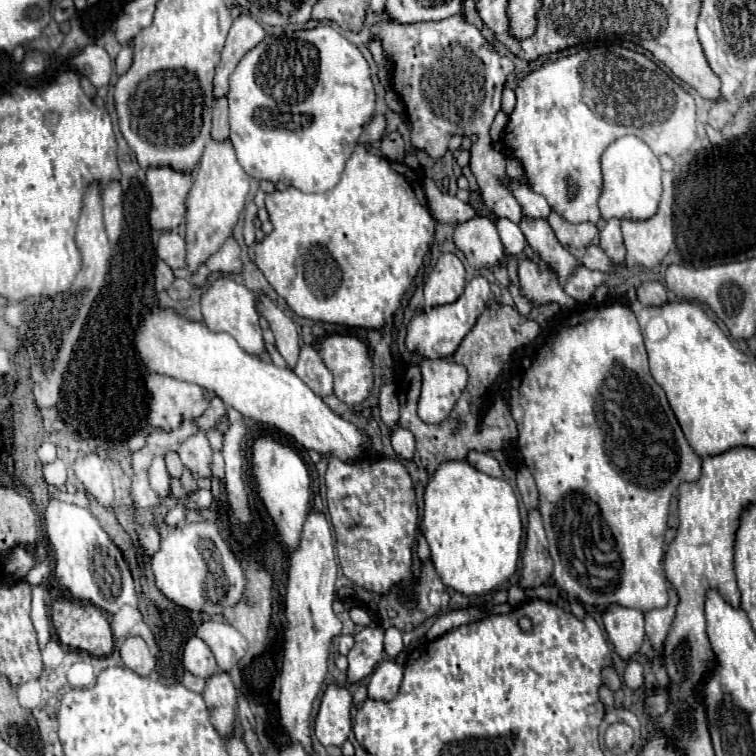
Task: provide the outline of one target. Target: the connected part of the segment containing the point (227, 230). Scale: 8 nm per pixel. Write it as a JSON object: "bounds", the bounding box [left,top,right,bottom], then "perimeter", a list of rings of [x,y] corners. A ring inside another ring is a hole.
{"bounds":[187,140,249,272],"perimeter":[[[211,140],[205,146],[199,170],[195,172],[193,188],[187,196],[187,264],[189,272],[195,266],[201,266],[219,246],[231,236],[233,226],[239,220],[239,214],[245,206],[245,198],[249,194],[249,176],[241,168],[235,158],[235,150],[231,140]]]}

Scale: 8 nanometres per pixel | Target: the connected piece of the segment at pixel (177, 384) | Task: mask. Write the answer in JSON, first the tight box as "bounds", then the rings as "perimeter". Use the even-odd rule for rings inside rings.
{"bounds":[147,374,207,428],"perimeter":[[[161,374],[147,376],[147,390],[151,392],[151,428],[175,428],[183,418],[199,418],[207,408],[203,388],[191,382],[175,380]]]}

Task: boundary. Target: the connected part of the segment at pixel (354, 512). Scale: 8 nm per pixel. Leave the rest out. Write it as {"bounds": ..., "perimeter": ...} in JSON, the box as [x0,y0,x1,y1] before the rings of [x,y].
{"bounds":[325,456,419,594],"perimeter":[[[331,456],[325,474],[325,484],[327,484],[327,506],[337,536],[337,554],[345,576],[353,584],[369,592],[387,594],[387,590],[395,582],[399,582],[399,578],[411,574],[411,566],[413,566],[413,544],[415,544],[415,528],[419,526],[419,516],[417,516],[411,476],[399,462],[391,458],[343,462]]]}

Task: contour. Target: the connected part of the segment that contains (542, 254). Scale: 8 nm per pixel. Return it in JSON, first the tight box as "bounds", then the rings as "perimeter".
{"bounds":[519,216,579,286],"perimeter":[[[523,216],[523,220],[519,222],[519,228],[523,230],[533,252],[539,254],[541,264],[545,264],[549,270],[553,270],[559,278],[559,284],[565,286],[567,278],[579,266],[577,258],[559,244],[559,240],[555,238],[553,230],[549,228],[549,224],[545,220],[541,220],[541,218],[535,220],[535,218]]]}

